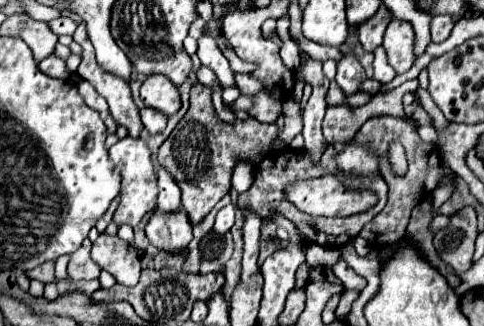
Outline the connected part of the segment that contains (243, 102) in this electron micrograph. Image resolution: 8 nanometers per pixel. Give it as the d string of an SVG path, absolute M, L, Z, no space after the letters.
M241 94L233 104L223 104L225 106L225 110L229 110L229 112L237 112L237 110L251 110L251 106L253 106L253 96L247 96L247 94Z

